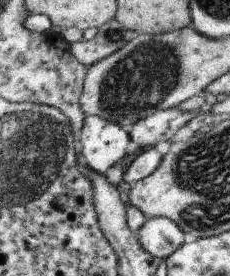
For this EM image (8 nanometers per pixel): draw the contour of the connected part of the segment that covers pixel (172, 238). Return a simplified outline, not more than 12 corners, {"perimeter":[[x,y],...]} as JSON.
{"perimeter":[[170,218],[138,229],[142,245],[161,260],[190,238]]}

